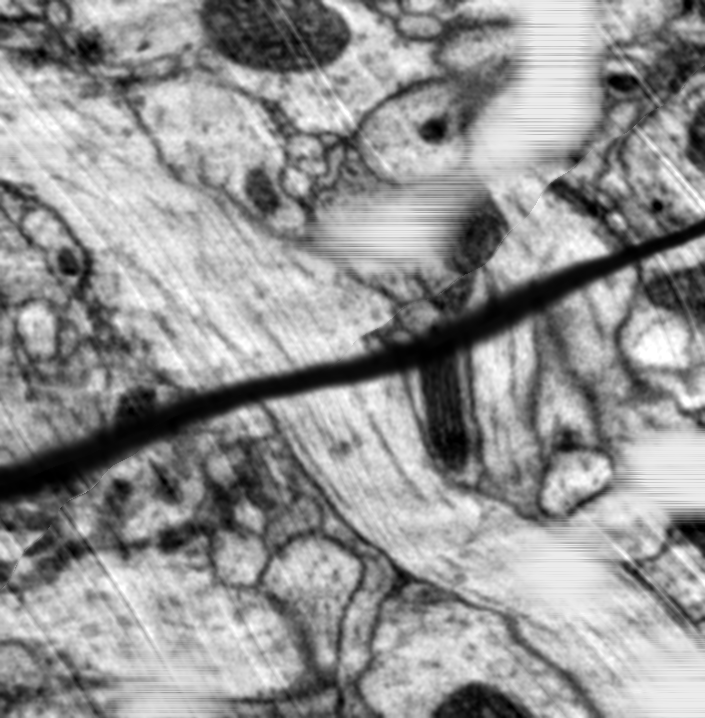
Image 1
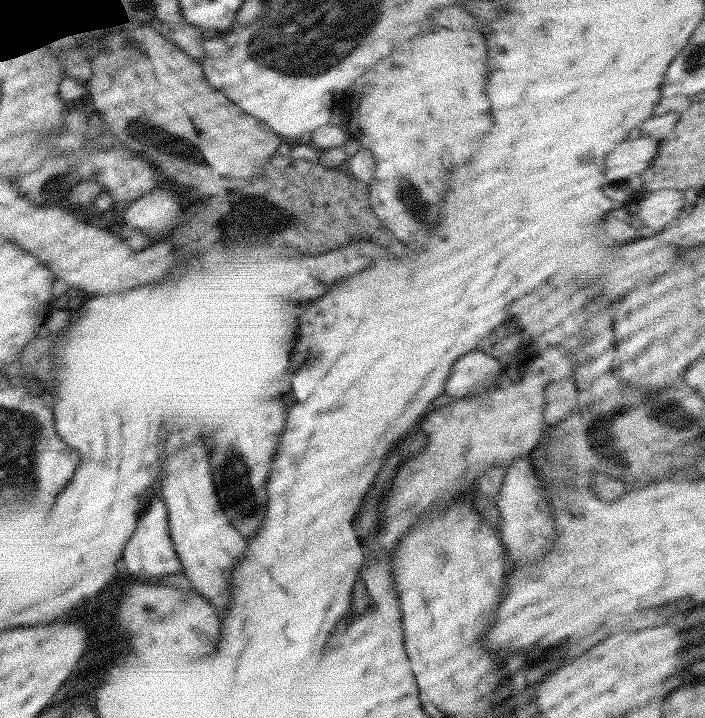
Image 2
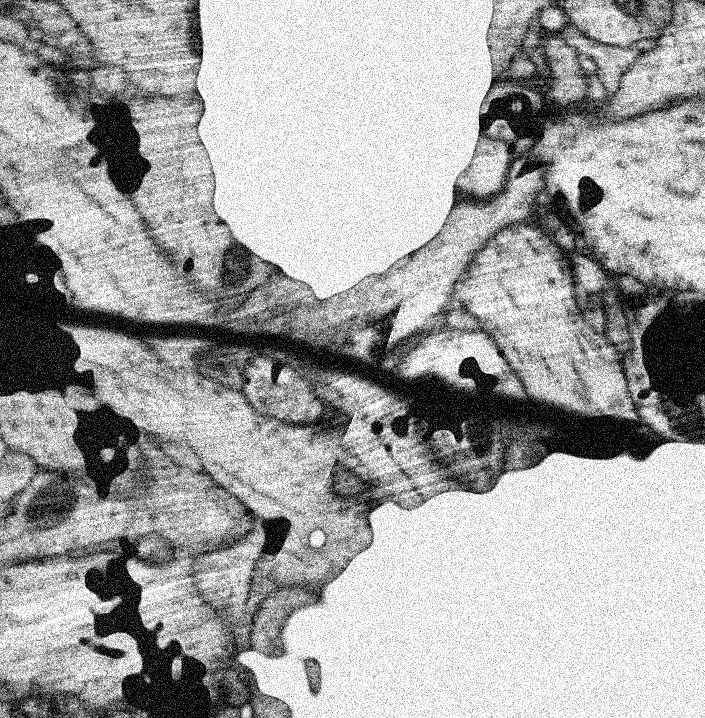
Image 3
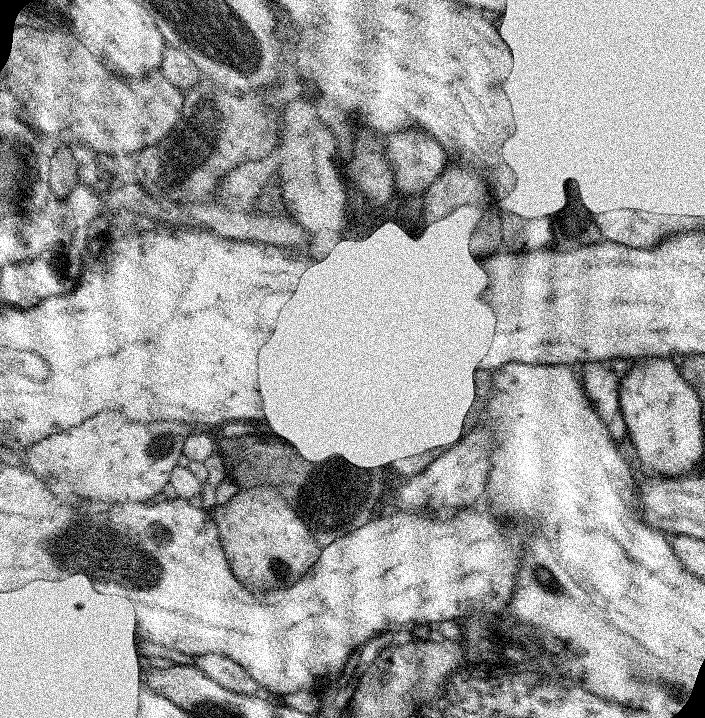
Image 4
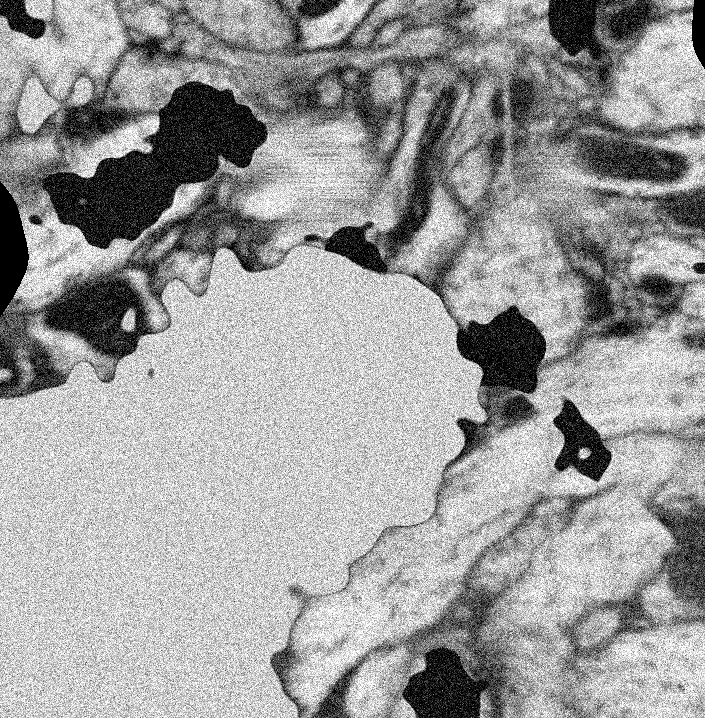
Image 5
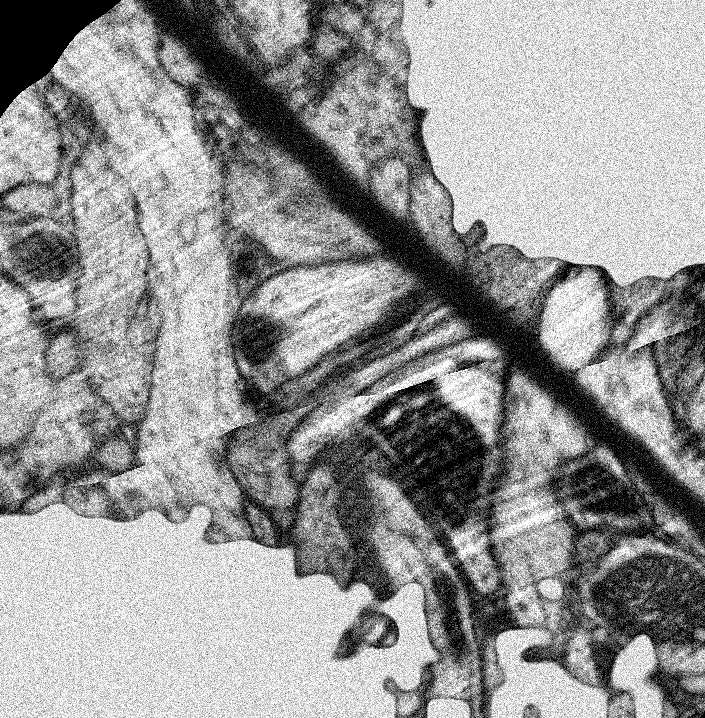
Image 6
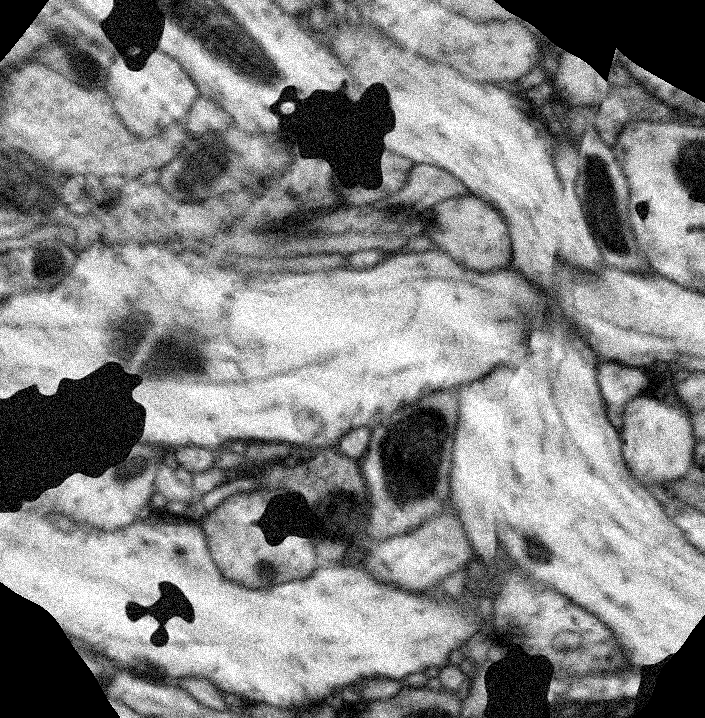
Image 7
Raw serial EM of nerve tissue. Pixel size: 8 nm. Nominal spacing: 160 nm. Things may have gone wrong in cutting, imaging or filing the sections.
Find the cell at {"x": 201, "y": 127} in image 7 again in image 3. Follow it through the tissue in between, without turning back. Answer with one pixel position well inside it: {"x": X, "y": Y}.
{"x": 12, "y": 472}

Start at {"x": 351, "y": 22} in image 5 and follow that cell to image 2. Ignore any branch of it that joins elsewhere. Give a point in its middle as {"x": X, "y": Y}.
{"x": 213, "y": 1}

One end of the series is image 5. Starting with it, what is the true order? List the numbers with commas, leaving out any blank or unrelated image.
5, 6, 3, 2, 1, 4, 7

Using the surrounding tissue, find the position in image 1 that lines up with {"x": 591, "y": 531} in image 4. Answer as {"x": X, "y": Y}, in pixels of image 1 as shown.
{"x": 638, "y": 369}

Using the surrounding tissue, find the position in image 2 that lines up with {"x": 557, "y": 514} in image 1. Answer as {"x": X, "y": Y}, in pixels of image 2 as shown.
{"x": 192, "y": 582}

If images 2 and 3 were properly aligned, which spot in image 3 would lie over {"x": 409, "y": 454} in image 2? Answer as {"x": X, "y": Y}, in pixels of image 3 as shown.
{"x": 337, "y": 508}

